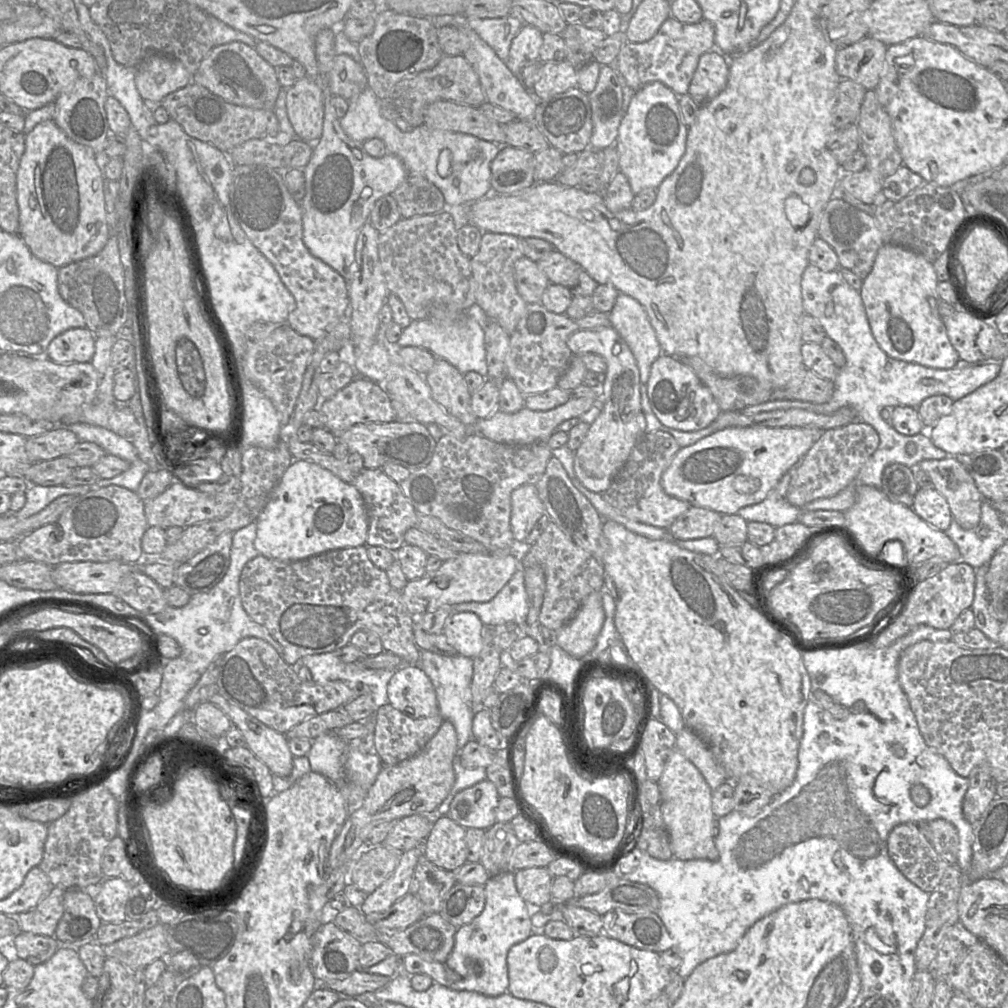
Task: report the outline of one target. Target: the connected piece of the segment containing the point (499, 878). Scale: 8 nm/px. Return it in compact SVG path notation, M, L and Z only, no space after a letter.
M513 870L490 874L484 888L484 910L470 923L458 927L454 947L447 960L428 962L408 954L401 958L401 972L428 975L435 983L453 990L473 991L487 996L499 996L508 991L507 954L513 945L524 941L535 931L531 924L532 908L519 895Z

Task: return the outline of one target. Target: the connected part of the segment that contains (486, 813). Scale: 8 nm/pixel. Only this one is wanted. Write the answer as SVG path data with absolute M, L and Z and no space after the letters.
M486 778L458 792L451 801L447 816L465 829L487 830L497 822L499 799L496 786Z

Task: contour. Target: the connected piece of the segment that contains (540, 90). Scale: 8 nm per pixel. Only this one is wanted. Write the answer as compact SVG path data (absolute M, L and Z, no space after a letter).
M565 59L558 63L543 63L539 80L533 90L539 100L547 100L578 84L578 69Z

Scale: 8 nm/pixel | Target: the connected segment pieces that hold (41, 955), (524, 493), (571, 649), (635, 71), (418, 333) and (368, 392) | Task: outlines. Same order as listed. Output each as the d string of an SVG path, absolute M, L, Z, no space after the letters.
M18 932L12 938L14 956L33 966L47 961L60 947L54 936Z
M524 484L511 493L510 526L515 543L522 543L529 535L538 519L545 514L545 507L540 500L534 484Z
M595 591L583 601L573 619L554 633L554 643L580 659L594 648L604 620L601 591Z
M670 16L661 25L653 38L642 43L626 42L620 49L616 61L608 64L634 90L659 81L677 96L688 94L689 85L697 68L699 58L715 49L715 28L707 20L696 24L685 24Z
M476 305L466 311L464 318L450 326L441 326L429 319L412 320L410 325L403 329L397 341L400 347L416 346L432 352L436 358L448 361L462 374L475 371L487 379L488 367L485 349L485 324L482 322L483 310Z
M356 376L331 398L321 400L318 408L325 416L325 428L333 434L340 434L358 423L393 422L397 420L395 411L391 406L391 399L383 383L376 383L361 376Z

